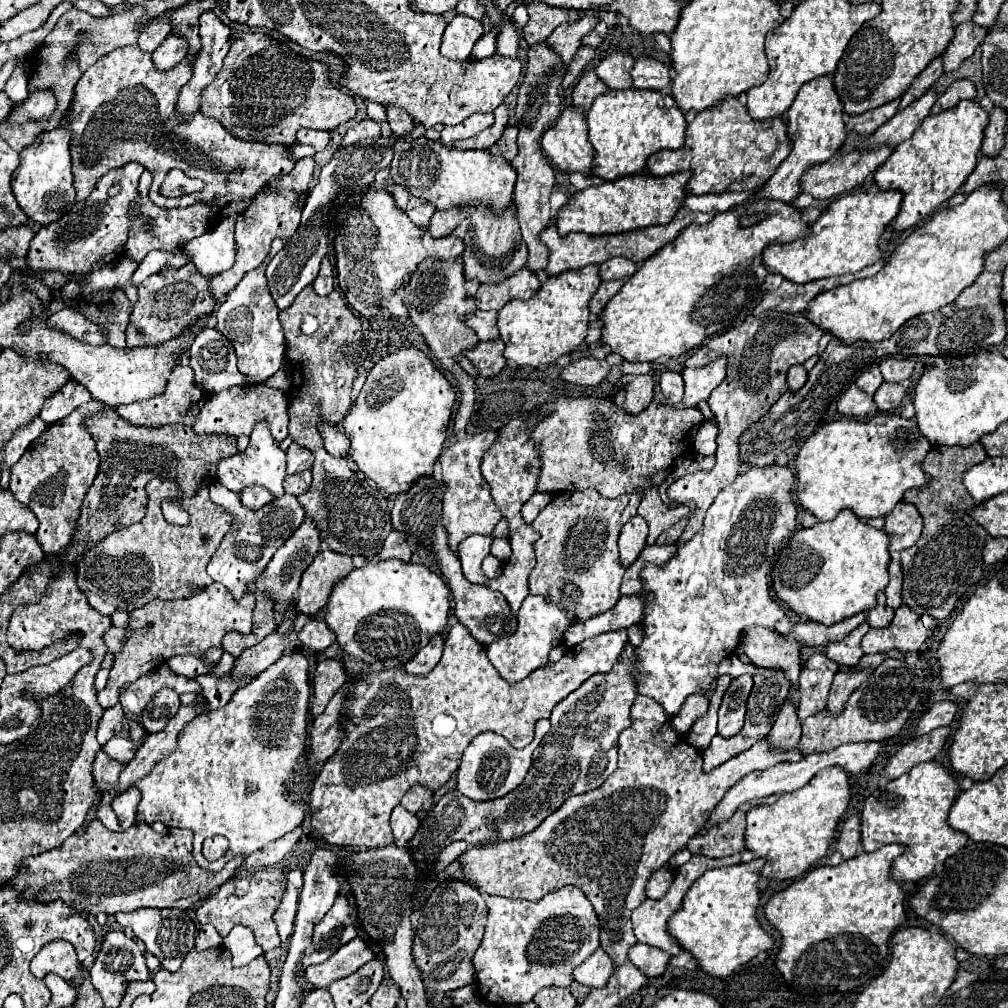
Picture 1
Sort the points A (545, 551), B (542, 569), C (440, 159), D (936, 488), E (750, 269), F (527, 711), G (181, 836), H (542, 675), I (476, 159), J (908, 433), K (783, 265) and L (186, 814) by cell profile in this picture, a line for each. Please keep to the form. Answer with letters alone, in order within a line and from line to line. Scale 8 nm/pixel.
A B
C I
D
E
F H
G
J
K
L

